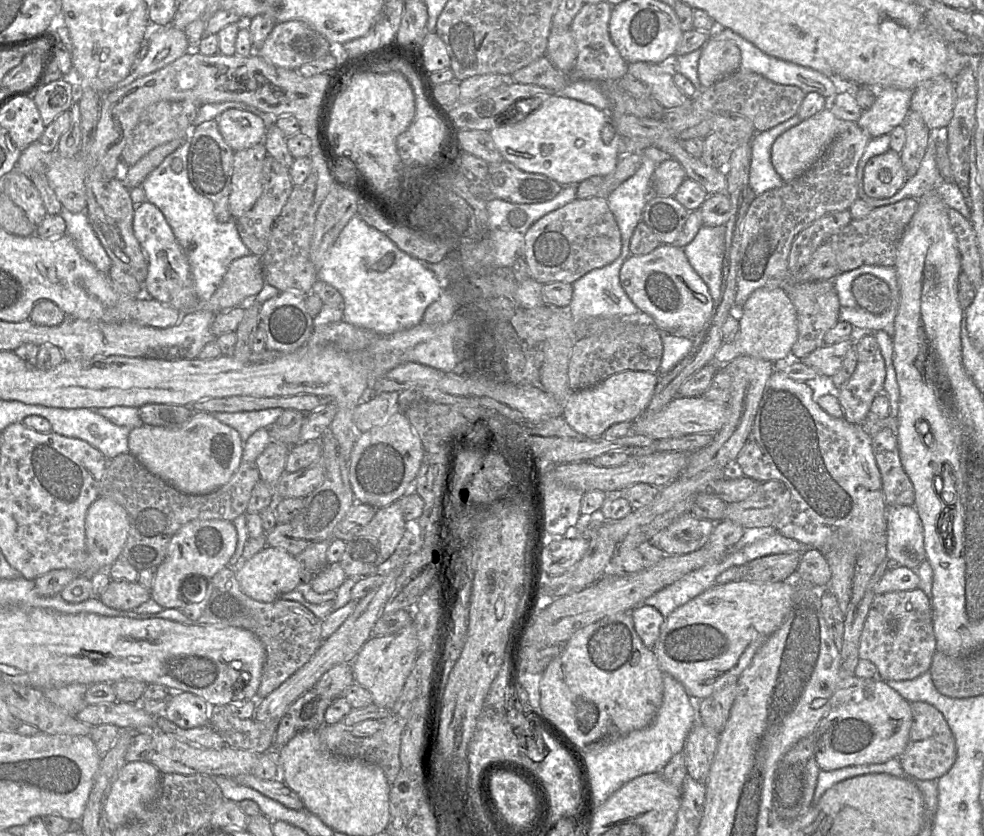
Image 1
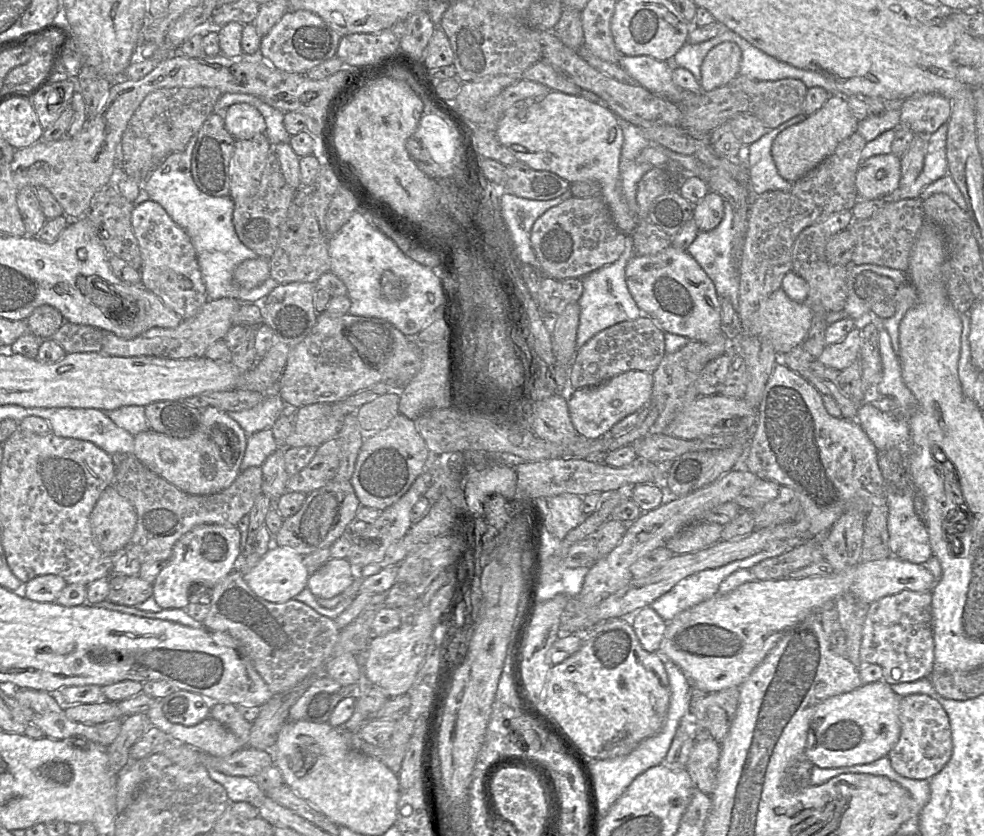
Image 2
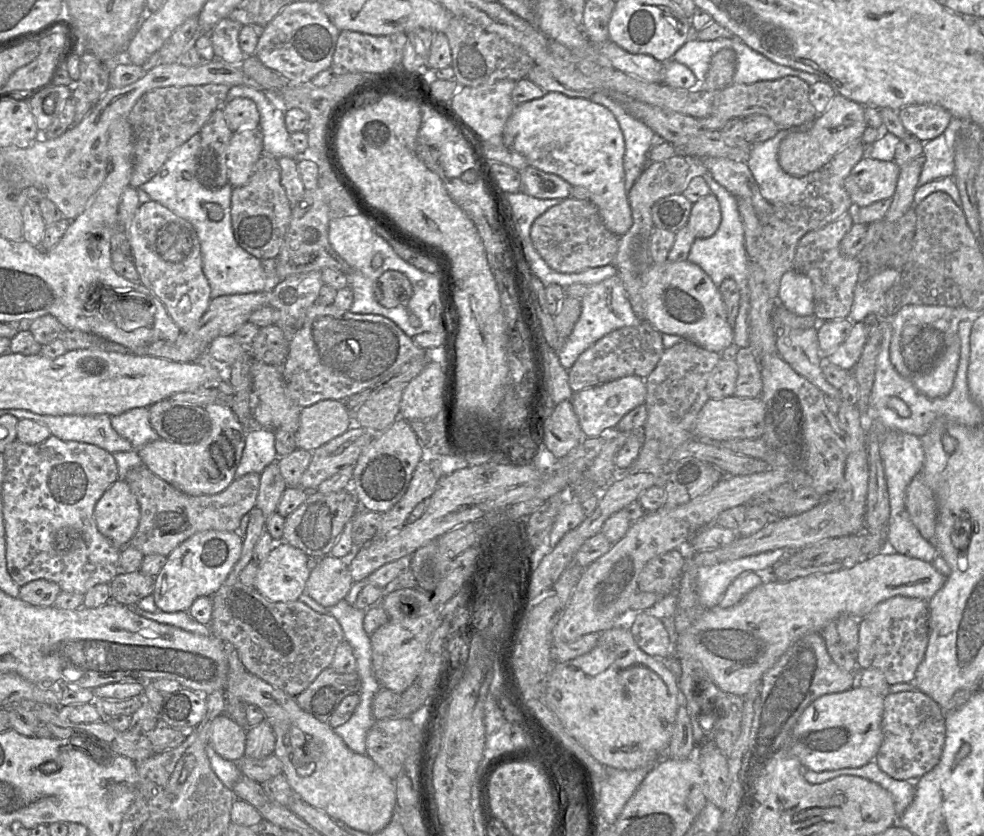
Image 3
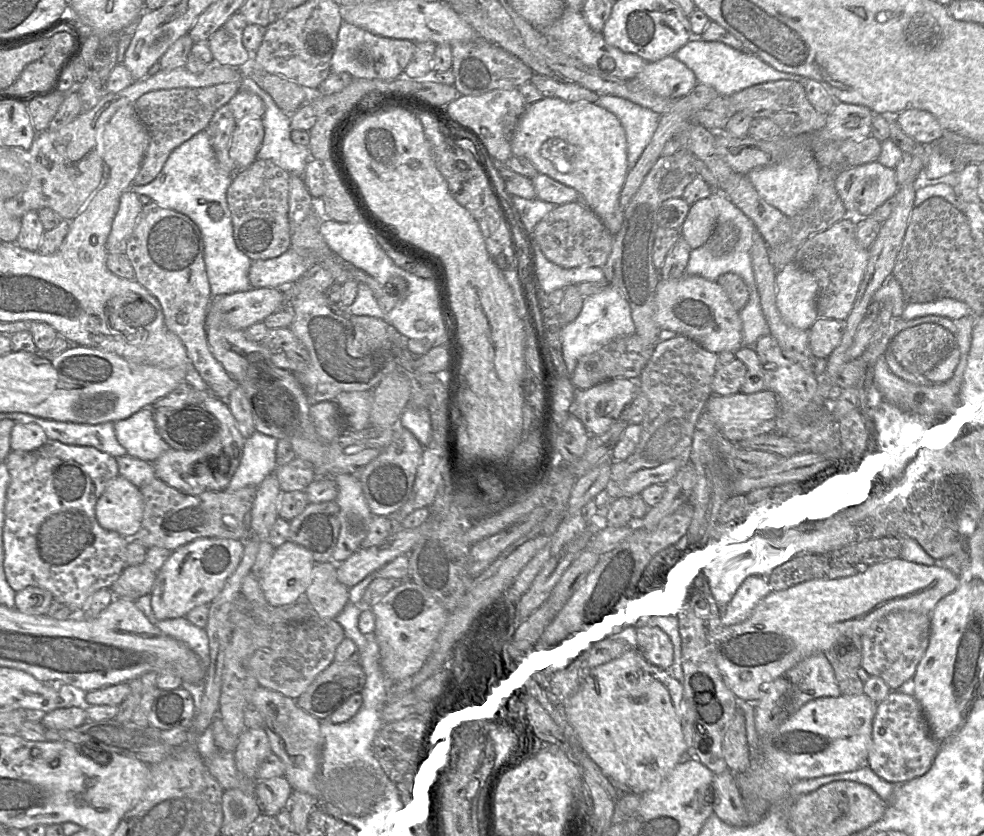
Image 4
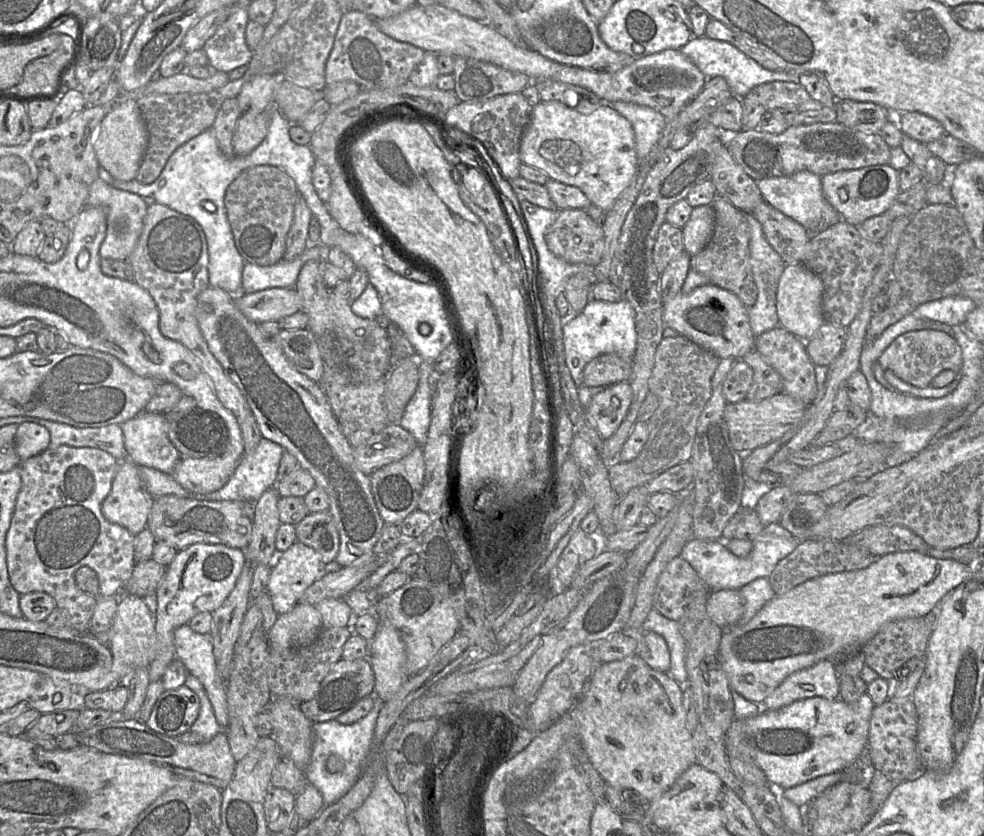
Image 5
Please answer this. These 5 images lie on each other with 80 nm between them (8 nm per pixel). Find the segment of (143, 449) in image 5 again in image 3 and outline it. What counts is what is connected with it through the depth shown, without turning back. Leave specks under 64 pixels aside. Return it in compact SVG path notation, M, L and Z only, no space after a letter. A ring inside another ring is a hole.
M147 407L134 408L110 416L110 420L113 429L132 444L133 450L138 450L159 438L150 424Z

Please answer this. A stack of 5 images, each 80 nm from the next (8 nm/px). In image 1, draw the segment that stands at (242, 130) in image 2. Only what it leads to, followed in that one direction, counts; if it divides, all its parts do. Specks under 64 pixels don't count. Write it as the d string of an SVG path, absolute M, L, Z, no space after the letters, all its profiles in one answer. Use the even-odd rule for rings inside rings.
M229 108L217 119L219 130L226 143L234 150L250 148L263 142L267 126L252 112Z

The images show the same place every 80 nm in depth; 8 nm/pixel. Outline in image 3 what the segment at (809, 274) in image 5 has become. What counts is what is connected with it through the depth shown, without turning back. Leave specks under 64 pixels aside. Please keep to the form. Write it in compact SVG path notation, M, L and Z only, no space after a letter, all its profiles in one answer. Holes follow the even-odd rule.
M794 268L788 270L780 280L778 303L796 315L813 315L814 290L812 281Z

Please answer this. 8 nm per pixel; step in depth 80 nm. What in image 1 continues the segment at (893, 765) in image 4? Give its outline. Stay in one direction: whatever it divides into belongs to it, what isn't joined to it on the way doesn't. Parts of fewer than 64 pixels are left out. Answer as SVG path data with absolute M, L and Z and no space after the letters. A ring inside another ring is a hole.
M911 702L912 725L908 742L898 760L903 770L920 780L937 780L954 764L956 745L953 734L942 713L926 702Z

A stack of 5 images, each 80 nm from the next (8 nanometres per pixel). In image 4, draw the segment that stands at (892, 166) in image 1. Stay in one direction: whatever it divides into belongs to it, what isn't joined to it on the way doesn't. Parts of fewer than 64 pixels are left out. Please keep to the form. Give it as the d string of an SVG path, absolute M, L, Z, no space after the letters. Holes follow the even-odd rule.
M879 161L845 168L836 180L835 188L847 214L845 218L870 217L886 200L897 192L895 169Z

